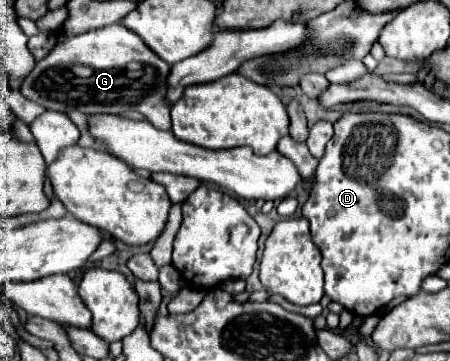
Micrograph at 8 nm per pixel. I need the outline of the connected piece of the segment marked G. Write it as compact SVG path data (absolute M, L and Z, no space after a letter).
M114 23L106 25L102 29L94 29L76 37L70 37L62 43L56 43L56 47L50 51L48 57L38 61L30 75L22 81L20 93L42 105L44 109L50 111L80 111L84 115L92 113L126 113L126 111L140 111L146 115L146 119L156 125L158 129L168 131L170 129L170 103L166 101L166 91L168 91L168 75L170 75L170 65L162 61L148 45L138 37L134 31L124 29L124 25Z

